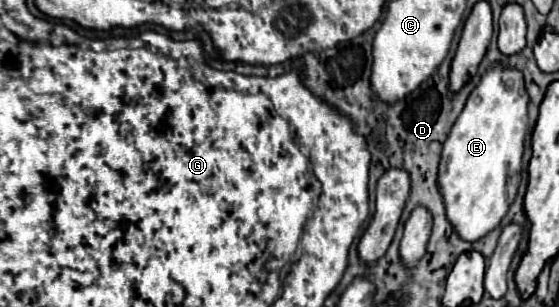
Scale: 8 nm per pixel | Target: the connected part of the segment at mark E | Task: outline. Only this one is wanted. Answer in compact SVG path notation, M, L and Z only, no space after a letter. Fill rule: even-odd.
M492 66L468 96L462 114L452 126L450 136L444 142L438 170L438 188L444 198L446 216L464 242L478 242L480 238L490 234L496 226L500 226L502 218L510 208L510 202L514 202L520 184L526 124L528 124L528 94L524 90L522 74L516 70L506 70L502 66Z

